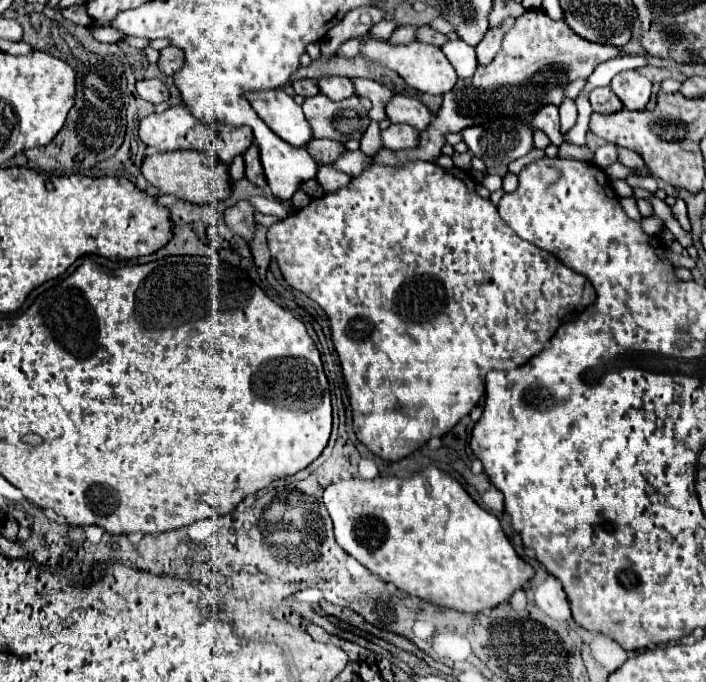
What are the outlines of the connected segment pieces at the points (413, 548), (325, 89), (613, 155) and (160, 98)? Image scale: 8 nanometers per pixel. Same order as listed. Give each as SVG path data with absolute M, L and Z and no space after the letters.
M425 466L405 478L377 476L373 480L339 480L325 488L323 502L335 526L335 540L347 554L381 576L381 580L393 582L399 590L421 600L431 600L437 606L475 614L507 600L535 574L507 540L497 516L483 510L453 476L437 466Z
M325 76L325 78L319 78L317 84L319 84L321 92L323 92L327 98L335 100L335 102L345 100L345 98L349 98L349 96L357 96L357 92L355 92L355 84L353 84L349 78Z
M605 144L605 146L601 146L601 148L595 152L595 162L597 162L601 168L607 168L609 164L617 162L617 146L615 146L615 144Z
M159 78L137 82L137 92L139 92L139 96L141 96L143 100L153 102L153 104L165 102L165 100L169 98L169 92L167 92L165 84L163 84Z

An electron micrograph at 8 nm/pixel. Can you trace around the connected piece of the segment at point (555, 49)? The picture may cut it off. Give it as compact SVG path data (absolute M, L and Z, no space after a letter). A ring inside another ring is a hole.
M525 10L503 36L503 46L495 54L495 58L485 66L477 66L477 72L471 78L459 78L455 88L443 94L441 110L435 114L431 128L419 134L419 144L415 148L395 154L383 148L375 154L375 158L371 158L371 162L361 150L345 152L345 156L341 156L339 162L333 164L333 168L351 178L357 178L377 164L399 168L407 162L417 160L435 162L441 154L441 150L437 148L443 146L445 134L461 132L463 128L477 124L487 124L489 120L501 116L529 122L539 108L549 104L561 106L565 98L565 86L569 82L587 80L597 64L615 56L619 56L619 50L615 46L589 42L577 36L565 22L551 20L543 10ZM427 146L435 146L435 150L427 150Z

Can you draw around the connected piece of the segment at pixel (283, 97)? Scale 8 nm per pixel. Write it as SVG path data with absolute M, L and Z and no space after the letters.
M283 90L247 92L253 110L265 124L291 146L305 146L313 138L313 130L295 100Z

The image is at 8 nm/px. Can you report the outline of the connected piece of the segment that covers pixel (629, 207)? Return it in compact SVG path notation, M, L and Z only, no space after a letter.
M625 197L619 200L623 210L629 218L640 221L642 216L637 208L636 199L634 197Z

